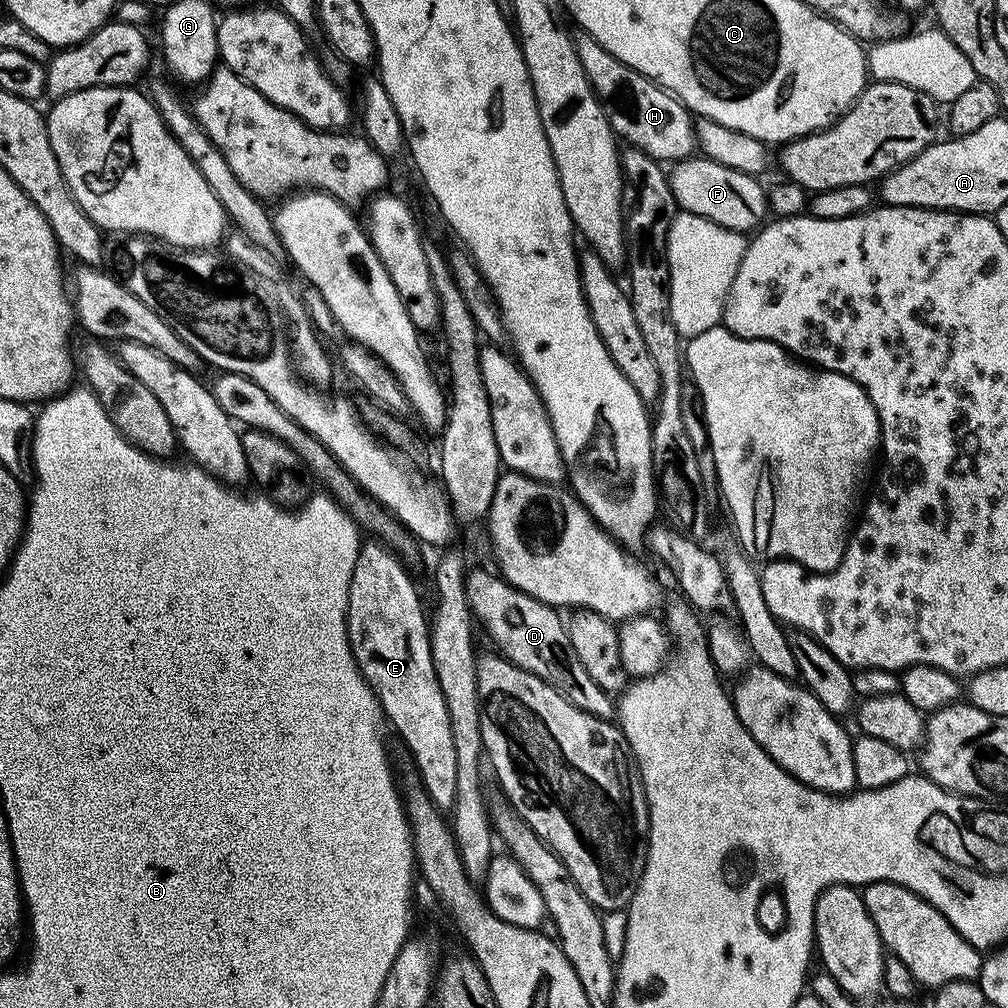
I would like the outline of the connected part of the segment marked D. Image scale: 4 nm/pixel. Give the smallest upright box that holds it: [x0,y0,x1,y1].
[466,567,616,720]

